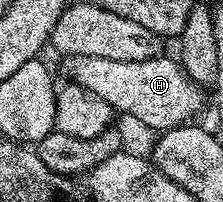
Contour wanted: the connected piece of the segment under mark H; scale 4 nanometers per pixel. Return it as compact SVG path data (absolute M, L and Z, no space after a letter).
M167 54L154 57L153 60L143 60L142 62L114 62L110 58L98 58L97 56L70 56L67 57L68 64L67 79L74 84L80 84L84 91L102 98L117 113L125 112L128 116L133 116L140 124L145 124L148 128L153 128L153 133L168 132L171 128L191 121L204 108L205 89L199 84L195 84L184 72L184 67L180 65L179 59L172 60Z

